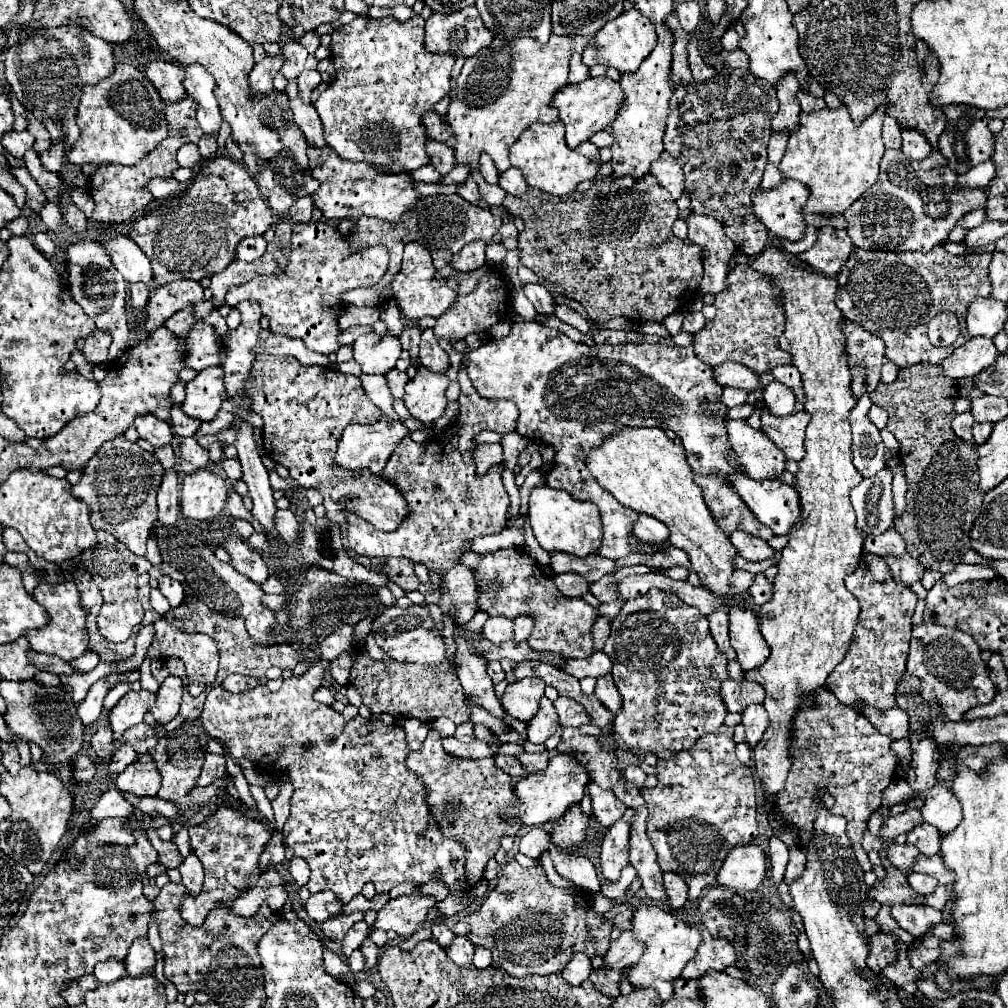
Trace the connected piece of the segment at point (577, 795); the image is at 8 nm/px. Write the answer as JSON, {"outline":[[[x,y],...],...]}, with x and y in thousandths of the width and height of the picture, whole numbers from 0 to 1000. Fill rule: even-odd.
{"outline":[[[559,747],[545,755],[543,763],[531,769],[523,769],[513,775],[511,779],[511,793],[513,799],[497,805],[499,813],[515,813],[519,818],[531,820],[543,814],[555,814],[563,807],[563,803],[578,793],[578,781],[584,777],[584,765],[570,755],[570,751]]]}

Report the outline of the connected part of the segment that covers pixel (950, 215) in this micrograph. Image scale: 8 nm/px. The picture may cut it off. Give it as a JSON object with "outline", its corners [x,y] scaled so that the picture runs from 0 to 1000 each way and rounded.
{"outline":[[[880,148],[874,158],[874,172],[870,182],[860,188],[850,201],[838,209],[838,217],[842,221],[842,235],[848,245],[862,249],[924,249],[928,243],[939,239],[943,225],[963,207],[977,205],[977,188],[951,188],[949,174],[941,168],[939,158],[932,150],[924,150],[924,154],[916,160],[904,160],[894,150]]]}

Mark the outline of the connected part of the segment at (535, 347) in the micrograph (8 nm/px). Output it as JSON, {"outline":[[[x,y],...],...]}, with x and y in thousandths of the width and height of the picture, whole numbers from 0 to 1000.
{"outline":[[[527,318],[509,320],[501,336],[481,340],[465,350],[463,372],[473,390],[483,396],[509,398],[515,404],[513,430],[553,445],[549,465],[543,469],[543,481],[594,503],[598,539],[592,549],[596,553],[616,555],[626,549],[624,529],[632,511],[592,479],[580,461],[580,453],[588,443],[596,441],[596,436],[610,432],[618,424],[662,424],[670,428],[678,438],[686,465],[697,471],[719,471],[767,531],[781,531],[787,517],[795,513],[793,491],[785,481],[773,481],[765,475],[749,477],[721,457],[721,404],[713,396],[717,384],[709,380],[705,364],[691,356],[686,344],[688,340],[684,344],[660,340],[584,344],[568,340],[553,326]]]}

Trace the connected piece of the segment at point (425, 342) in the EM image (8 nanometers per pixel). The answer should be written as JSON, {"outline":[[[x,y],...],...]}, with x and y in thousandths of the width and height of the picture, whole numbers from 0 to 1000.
{"outline":[[[428,326],[418,330],[418,350],[416,350],[416,356],[418,356],[418,360],[424,366],[428,366],[432,370],[441,370],[445,366],[445,362],[447,362],[445,352],[436,344],[436,340],[434,340],[434,336],[432,336]]]}

